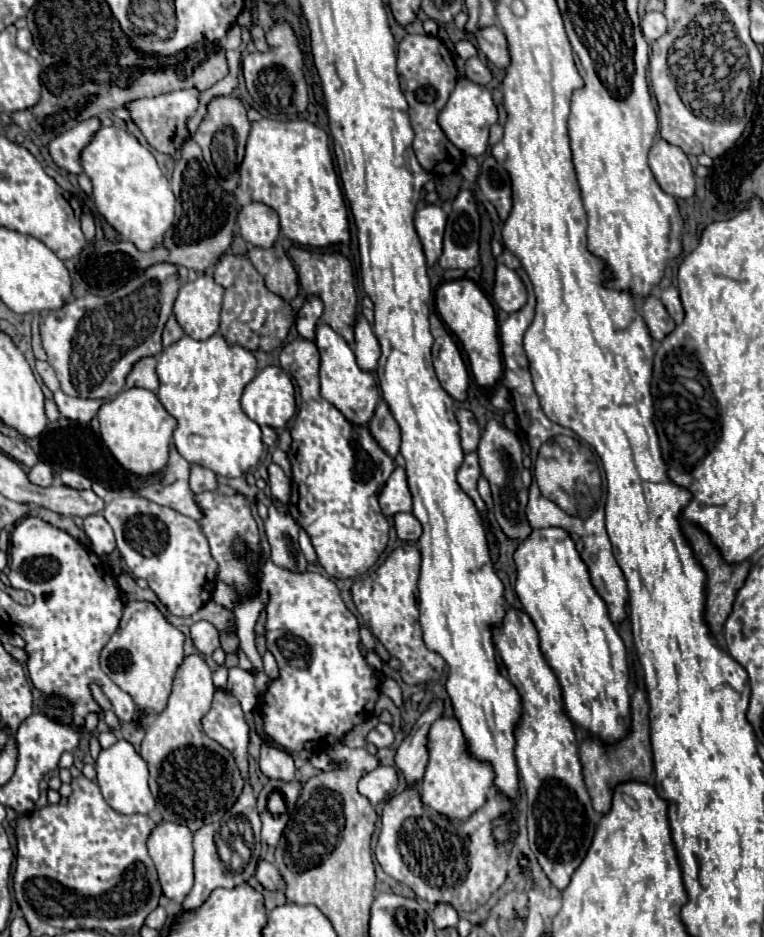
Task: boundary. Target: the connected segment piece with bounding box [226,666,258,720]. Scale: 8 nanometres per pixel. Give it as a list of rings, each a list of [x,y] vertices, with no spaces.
[[[240,666],[236,668],[230,668],[228,670],[228,686],[226,686],[228,692],[232,692],[238,702],[242,704],[242,710],[244,710],[244,716],[248,720],[252,720],[256,708],[258,708],[258,690],[254,686],[254,676],[246,670],[242,670]]]

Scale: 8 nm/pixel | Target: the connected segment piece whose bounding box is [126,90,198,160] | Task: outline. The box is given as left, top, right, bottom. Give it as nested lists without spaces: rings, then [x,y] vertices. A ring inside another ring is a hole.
[[[180,90],[180,92],[166,94],[166,96],[150,98],[150,100],[146,100],[146,98],[136,100],[136,102],[130,102],[126,108],[130,110],[134,124],[146,136],[148,144],[152,148],[156,148],[158,152],[170,154],[170,156],[174,156],[178,160],[182,144],[190,138],[188,128],[186,128],[186,120],[194,114],[196,106],[198,106],[198,90]]]

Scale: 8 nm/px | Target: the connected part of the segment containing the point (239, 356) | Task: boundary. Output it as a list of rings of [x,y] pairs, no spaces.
[[[214,334],[204,342],[182,336],[178,342],[162,350],[156,372],[160,378],[158,398],[166,412],[178,422],[174,430],[174,444],[184,460],[188,460],[190,464],[200,464],[224,478],[238,478],[258,464],[264,450],[262,432],[260,426],[252,422],[240,408],[242,390],[256,376],[256,358],[252,352],[240,346],[228,346],[220,334]]]

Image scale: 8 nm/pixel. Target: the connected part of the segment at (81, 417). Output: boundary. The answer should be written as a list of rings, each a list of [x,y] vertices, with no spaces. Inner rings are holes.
[[[56,390],[54,392],[54,402],[60,410],[62,416],[74,420],[74,422],[80,422],[80,424],[88,424],[100,410],[100,406],[106,402],[106,400],[84,400],[84,398],[72,398],[72,396],[66,396],[62,390]]]

